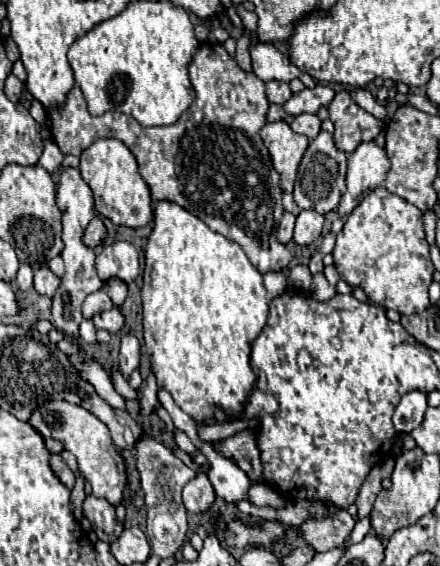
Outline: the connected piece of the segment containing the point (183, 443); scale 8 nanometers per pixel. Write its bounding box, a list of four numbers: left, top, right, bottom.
[173,429,197,459]

